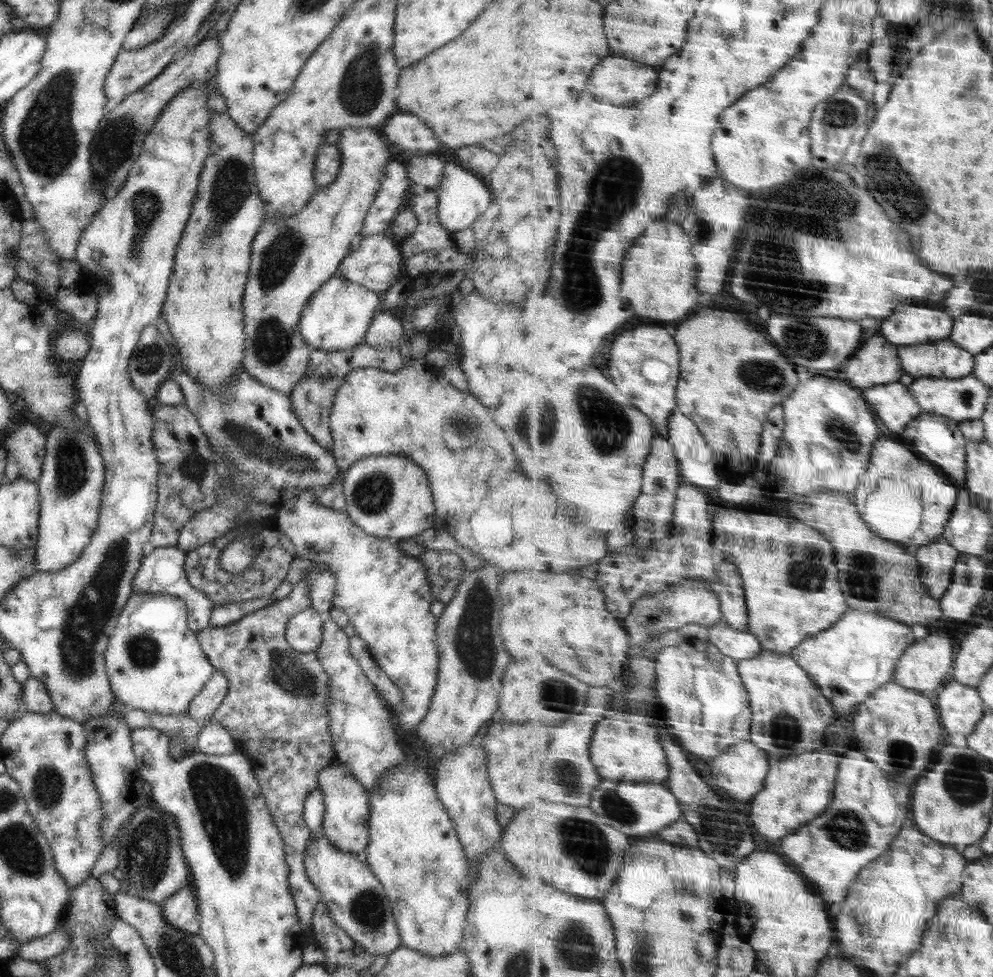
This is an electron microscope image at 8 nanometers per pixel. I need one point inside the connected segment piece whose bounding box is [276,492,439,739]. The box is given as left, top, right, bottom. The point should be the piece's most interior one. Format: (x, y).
(386, 594)

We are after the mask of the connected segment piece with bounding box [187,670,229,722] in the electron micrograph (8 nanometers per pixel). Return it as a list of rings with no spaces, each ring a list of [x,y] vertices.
[[[215,670],[202,690],[194,697],[189,704],[188,714],[196,722],[203,722],[212,718],[216,709],[222,704],[223,698],[229,689],[228,677]]]

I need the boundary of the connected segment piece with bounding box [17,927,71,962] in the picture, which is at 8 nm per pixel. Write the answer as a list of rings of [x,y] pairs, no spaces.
[[[58,927],[54,932],[31,940],[27,943],[21,943],[17,956],[24,960],[42,961],[60,954],[71,941],[71,936],[65,928]]]

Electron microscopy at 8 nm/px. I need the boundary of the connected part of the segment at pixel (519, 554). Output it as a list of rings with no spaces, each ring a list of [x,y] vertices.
[[[408,358],[405,367],[394,372],[374,367],[351,370],[335,394],[329,425],[333,440],[330,451],[342,473],[352,463],[372,455],[406,456],[420,464],[432,482],[430,487],[436,506],[433,528],[452,535],[460,546],[496,566],[500,572],[574,572],[576,568],[592,566],[610,555],[608,534],[584,524],[572,524],[568,516],[560,516],[562,500],[548,482],[528,480],[522,474],[504,431],[489,409],[467,390],[452,386],[437,369],[434,373],[425,359]]]

